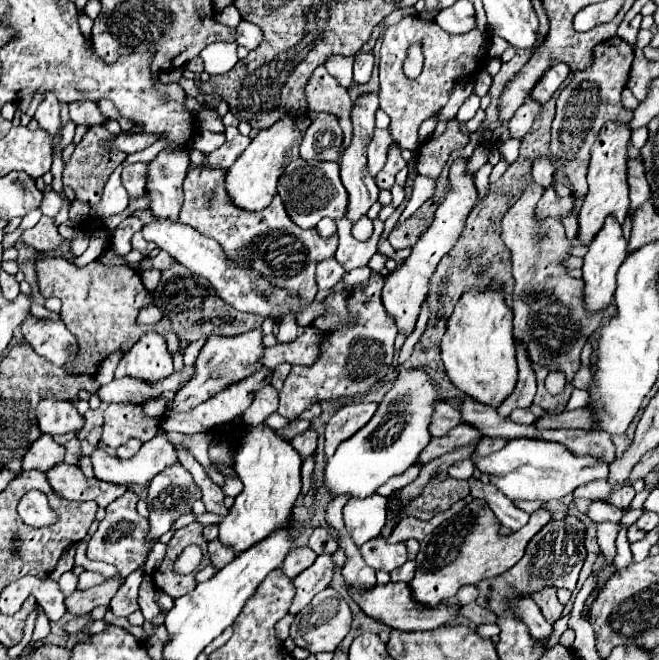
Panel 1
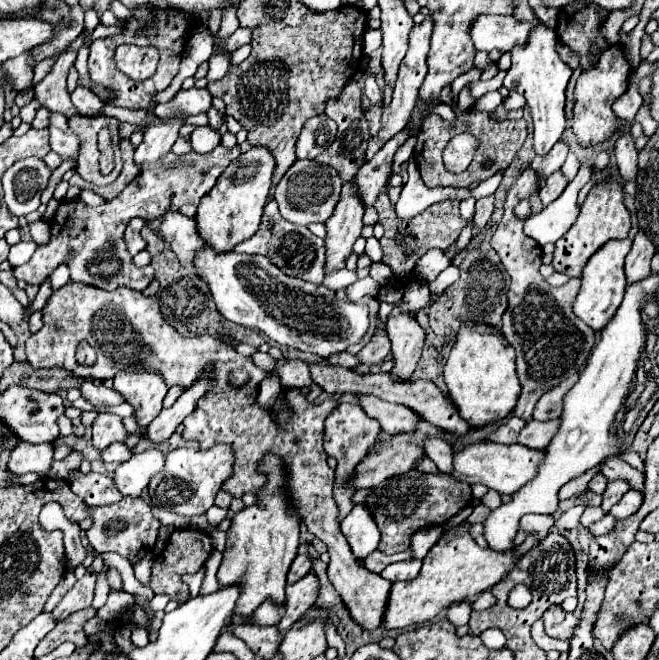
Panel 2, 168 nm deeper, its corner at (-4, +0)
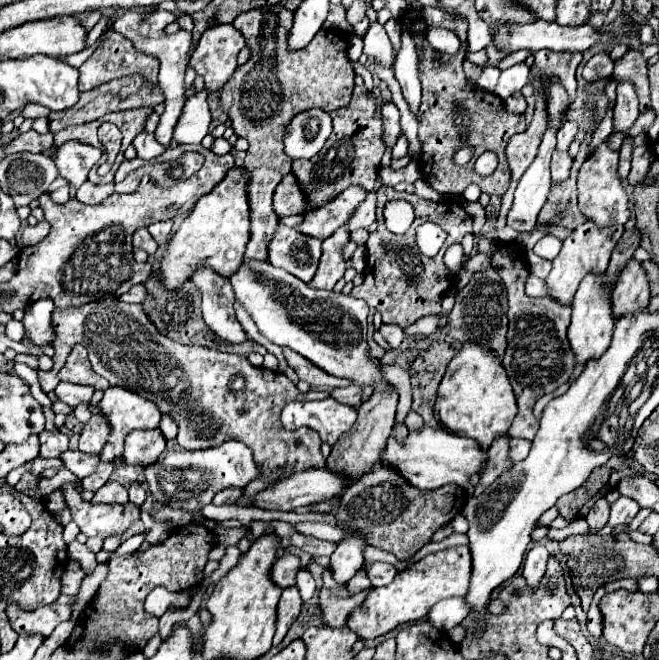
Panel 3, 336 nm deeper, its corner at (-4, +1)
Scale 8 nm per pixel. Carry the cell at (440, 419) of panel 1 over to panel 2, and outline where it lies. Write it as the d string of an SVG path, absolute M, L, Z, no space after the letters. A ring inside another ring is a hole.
M360 396L360 406L366 410L368 416L378 418L382 430L388 434L414 432L416 424L422 422L422 418L414 410L402 404L390 404L390 402L378 400L376 396Z

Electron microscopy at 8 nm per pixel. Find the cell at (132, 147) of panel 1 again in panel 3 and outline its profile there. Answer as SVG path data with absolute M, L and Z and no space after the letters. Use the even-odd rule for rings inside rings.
M200 91L194 97L188 97L186 107L182 111L182 119L178 119L174 127L176 143L194 143L198 145L210 127L210 111L206 101L206 91Z

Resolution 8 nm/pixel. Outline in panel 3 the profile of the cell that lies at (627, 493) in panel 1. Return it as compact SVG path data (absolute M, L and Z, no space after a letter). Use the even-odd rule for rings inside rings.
M620 497L618 501L614 501L610 505L610 521L608 521L608 525L612 525L612 527L628 525L638 515L638 511L640 511L638 503L634 503L628 497Z

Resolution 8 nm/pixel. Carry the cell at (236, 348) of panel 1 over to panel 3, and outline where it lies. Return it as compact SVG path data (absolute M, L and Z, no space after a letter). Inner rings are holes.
M160 429L154 431L130 431L124 439L124 453L122 459L128 465L148 467L156 463L166 449L166 439L162 437Z

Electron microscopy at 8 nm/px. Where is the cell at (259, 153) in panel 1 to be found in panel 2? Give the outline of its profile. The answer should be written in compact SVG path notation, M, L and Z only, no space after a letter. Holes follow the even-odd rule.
M250 148L240 154L218 178L216 186L202 198L196 212L196 228L204 242L208 242L216 252L228 252L238 242L250 238L260 224L264 206L272 192L272 174L274 174L274 156L266 148Z

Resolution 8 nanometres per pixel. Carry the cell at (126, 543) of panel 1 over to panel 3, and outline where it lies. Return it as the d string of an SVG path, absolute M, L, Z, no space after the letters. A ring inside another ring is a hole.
M66 483L60 487L60 491L72 511L72 519L88 537L106 539L110 535L122 535L132 521L140 519L140 509L132 503L98 505L84 501L76 483Z

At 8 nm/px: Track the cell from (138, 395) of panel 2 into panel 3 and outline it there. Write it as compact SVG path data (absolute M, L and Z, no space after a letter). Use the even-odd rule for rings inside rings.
M110 387L110 389L106 389L102 401L98 403L98 407L100 407L102 415L106 417L106 421L110 423L110 437L108 437L104 449L102 449L100 455L98 455L98 459L100 459L98 467L94 469L94 473L90 473L88 477L82 479L82 487L88 489L88 491L98 491L102 485L108 483L108 479L110 479L110 475L112 475L114 470L112 463L114 463L114 459L118 459L118 457L122 455L122 451L124 451L124 437L126 437L126 433L130 433L132 429L158 429L160 419L162 419L160 411L158 411L158 407L156 407L154 403L150 403L148 399L140 397L138 393L126 391L126 389L122 389L122 387Z

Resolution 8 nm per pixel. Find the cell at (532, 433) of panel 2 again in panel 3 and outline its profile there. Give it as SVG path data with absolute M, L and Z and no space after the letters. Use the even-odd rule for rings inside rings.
M512 439L510 441L510 461L512 463L518 463L518 461L522 461L522 459L526 459L526 455L528 455L528 451L530 451L530 441L526 441L526 439Z

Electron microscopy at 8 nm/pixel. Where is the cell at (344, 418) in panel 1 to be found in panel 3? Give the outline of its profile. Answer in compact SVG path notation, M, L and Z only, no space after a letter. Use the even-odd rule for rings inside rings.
M334 399L324 401L290 401L282 411L282 425L286 429L298 429L308 425L318 431L322 441L334 445L342 433L346 433L356 421L356 409L346 407Z

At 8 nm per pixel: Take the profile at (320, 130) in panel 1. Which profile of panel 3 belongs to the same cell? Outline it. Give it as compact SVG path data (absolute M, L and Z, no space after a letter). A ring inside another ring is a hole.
M312 107L290 119L284 131L284 153L290 159L310 159L332 133L332 119L326 111Z

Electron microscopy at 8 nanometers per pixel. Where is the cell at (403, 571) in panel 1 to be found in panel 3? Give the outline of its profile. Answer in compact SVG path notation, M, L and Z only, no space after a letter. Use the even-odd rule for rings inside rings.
M364 563L364 571L366 571L372 587L386 585L386 583L390 583L396 577L394 565L388 565L388 563L372 563L372 565Z

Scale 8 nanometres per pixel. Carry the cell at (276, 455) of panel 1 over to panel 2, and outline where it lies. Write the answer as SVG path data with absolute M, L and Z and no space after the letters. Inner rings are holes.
M266 452L258 462L258 472L266 476L266 484L256 492L256 504L234 514L232 526L226 532L224 558L218 570L220 586L242 584L236 614L250 616L266 598L284 602L284 586L290 564L298 552L300 516L298 506L288 492L288 470L278 454Z

